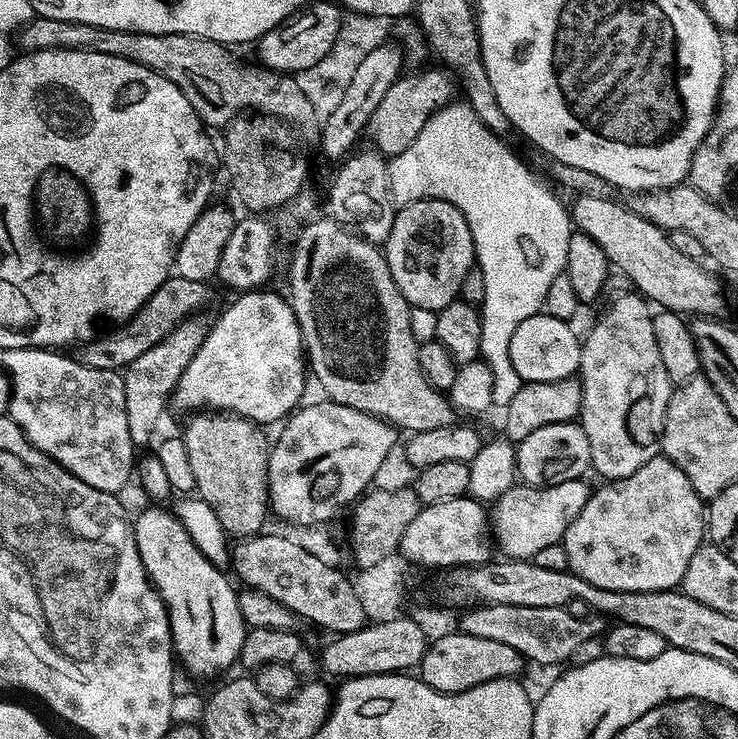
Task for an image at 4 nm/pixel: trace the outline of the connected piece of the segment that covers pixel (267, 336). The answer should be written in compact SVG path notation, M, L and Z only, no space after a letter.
M248 290L237 295L240 297L228 312L211 325L210 335L170 397L173 405L181 404L184 414L197 410L233 412L255 424L269 426L291 416L305 399L306 356L296 315L285 297L283 300L276 292L264 291L268 290Z

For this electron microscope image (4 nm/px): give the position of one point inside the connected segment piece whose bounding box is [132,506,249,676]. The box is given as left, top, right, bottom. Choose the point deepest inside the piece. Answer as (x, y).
(203, 612)

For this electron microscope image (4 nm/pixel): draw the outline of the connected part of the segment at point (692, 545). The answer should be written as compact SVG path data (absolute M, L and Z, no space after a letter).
M661 454L650 458L650 462L634 470L634 474L601 485L597 492L595 489L589 495L586 506L582 506L582 514L570 522L564 535L562 543L570 571L590 582L590 586L611 592L671 592L679 589L694 550L706 540L706 504L694 486L690 486L690 478Z

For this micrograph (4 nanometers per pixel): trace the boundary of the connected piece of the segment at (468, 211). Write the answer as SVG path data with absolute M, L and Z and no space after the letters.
M453 102L440 108L422 126L418 138L402 150L402 154L387 161L392 201L403 208L414 201L442 200L450 202L466 218L474 246L478 249L486 278L486 298L482 305L484 347L482 359L494 374L494 405L506 406L521 386L518 370L510 362L510 338L514 330L543 309L544 299L554 278L564 275L566 253L574 231L569 209L500 141L501 137L488 129L466 102Z

